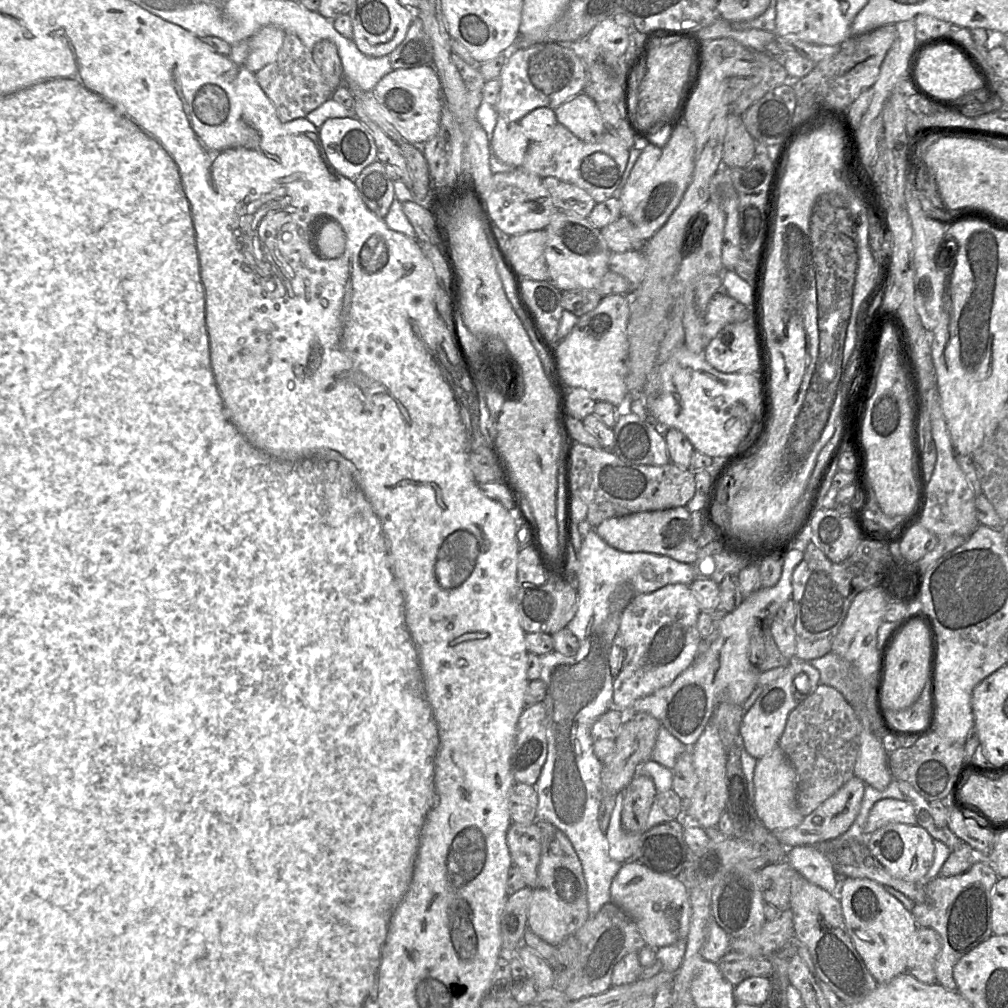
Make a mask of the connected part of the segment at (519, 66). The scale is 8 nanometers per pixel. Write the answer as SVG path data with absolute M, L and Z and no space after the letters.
M543 42L527 48L512 48L507 53L499 80L501 89L494 105L499 116L518 122L539 107L556 109L574 96L584 92L586 66L580 52L567 43Z

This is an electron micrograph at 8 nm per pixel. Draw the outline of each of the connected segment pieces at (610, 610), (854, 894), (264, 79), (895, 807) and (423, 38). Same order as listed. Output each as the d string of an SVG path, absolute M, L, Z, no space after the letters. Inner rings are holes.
M593 529L589 531L589 533L583 537L582 545L577 553L577 559L579 563L579 572L578 572L578 609L573 617L573 619L567 624L567 628L578 638L579 640L579 650L574 656L565 656L557 651L552 651L550 653L539 655L540 656L540 665L541 665L541 674L540 679L544 682L546 686L546 695L542 703L544 704L546 710L546 736L547 736L547 758L542 767L540 776L535 784L535 788L538 796L538 805L536 810L536 821L547 821L558 829L560 829L570 840L575 849L578 858L581 862L584 879L587 886L587 903L588 903L588 912L589 916L592 917L599 912L602 906L611 901L610 895L610 887L613 878L618 873L622 864L612 860L609 856L609 844L608 840L605 837L605 833L603 833L600 829L598 822L598 812L601 803L601 770L602 770L602 761L600 761L594 754L593 751L593 741L591 737L591 729L596 720L603 715L607 710L612 708L613 705L613 681L614 677L611 674L610 665L609 665L609 653L611 647L613 645L613 640L619 631L619 624L622 612L630 603L630 601L639 594L645 594L653 592L667 584L676 584L681 583L685 585L689 585L694 580L694 569L693 564L683 563L674 560L673 558L661 555L657 553L650 552L624 552L618 549L615 549L608 545Z
M843 878L839 901L849 936L878 985L885 984L906 972L911 955L914 953L914 937L918 928L911 911L891 895L885 886L867 878Z
M286 33L276 60L255 73L255 76L282 122L305 118L330 99L335 91L314 62L312 51L294 33Z
M882 799L871 808L864 825L864 836L868 836L890 823L916 825L913 806L906 800Z
M420 17L414 18L405 39L388 56L393 70L433 65L432 41Z

